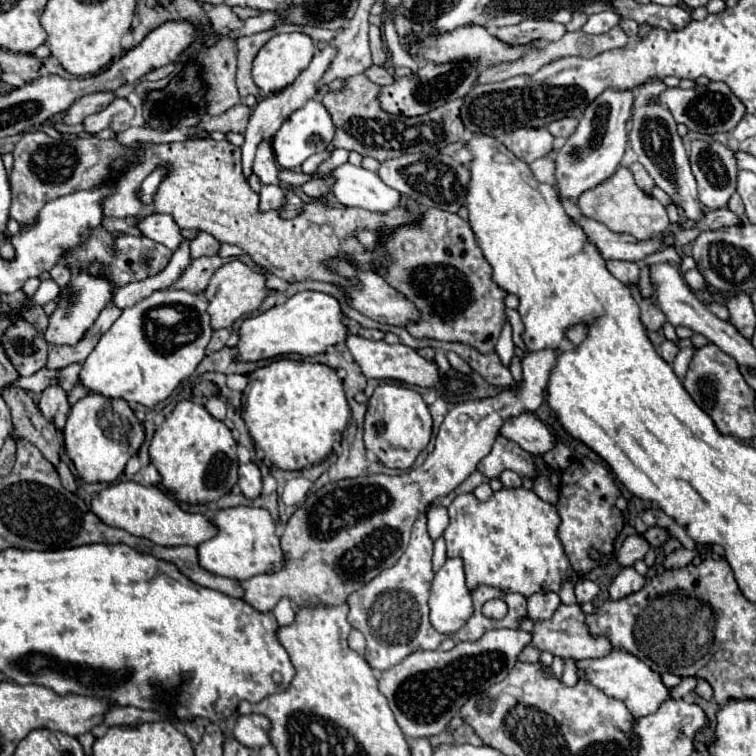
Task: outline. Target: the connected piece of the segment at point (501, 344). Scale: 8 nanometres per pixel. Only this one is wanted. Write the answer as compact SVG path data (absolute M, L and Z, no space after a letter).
M505 322L505 326L503 326L495 350L497 350L499 358L501 358L501 362L505 366L509 366L509 362L511 362L511 358L515 354L515 346L513 346L513 340L511 340L511 324L509 322Z

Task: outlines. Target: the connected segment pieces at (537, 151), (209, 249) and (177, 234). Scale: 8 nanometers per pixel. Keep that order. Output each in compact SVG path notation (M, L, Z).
M517 128L503 142L519 160L531 164L553 150L553 136L547 128Z
M197 232L195 238L189 240L189 248L191 248L193 258L213 256L219 250L219 242L211 234L207 234L207 232Z
M149 214L137 222L137 228L143 232L143 236L167 246L169 250L177 250L177 246L183 242L181 228L175 224L171 214Z

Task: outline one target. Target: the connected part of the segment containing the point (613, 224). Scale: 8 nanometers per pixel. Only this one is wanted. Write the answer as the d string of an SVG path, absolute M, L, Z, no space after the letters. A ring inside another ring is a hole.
M619 166L613 178L583 192L577 200L577 204L579 204L579 210L583 216L605 224L609 230L613 230L617 234L631 234L641 242L645 238L661 238L663 244L671 246L674 243L674 233L679 229L679 224L669 222L665 206L657 198L645 194L635 184L635 178L627 166Z

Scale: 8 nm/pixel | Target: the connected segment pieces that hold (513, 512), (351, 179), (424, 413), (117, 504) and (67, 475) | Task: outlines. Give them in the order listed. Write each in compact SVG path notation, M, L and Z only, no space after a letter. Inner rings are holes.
M501 488L493 492L487 502L477 500L473 494L461 494L447 510L451 518L447 530L443 532L447 542L447 556L463 558L469 590L479 584L489 584L507 592L519 592L523 596L531 596L533 592L559 592L561 582L573 574L569 558L557 536L557 526L561 522L557 508L541 500L533 490Z
M349 162L337 166L329 174L333 178L331 192L345 206L357 206L373 212L387 212L399 204L399 192L389 188L375 172Z
M379 384L365 414L365 446L389 468L409 468L431 438L431 414L421 394L401 384Z
M135 482L111 484L91 500L91 510L107 526L123 528L125 532L147 538L159 546L199 546L201 542L213 538L213 534L217 534L217 526L213 526L209 516L181 510L179 504L167 494L163 494L157 486L141 486Z
M65 462L59 464L57 472L59 472L59 476L61 476L61 484L63 484L67 490L71 490L71 492L75 494L75 492L77 492L77 484L75 484L75 478L73 478L73 474L71 474L71 470L67 468Z

